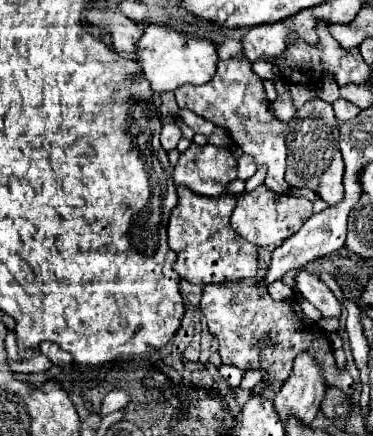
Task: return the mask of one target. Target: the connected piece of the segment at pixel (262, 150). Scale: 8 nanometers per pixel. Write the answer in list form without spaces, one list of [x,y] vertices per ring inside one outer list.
[[[226,60],[216,64],[216,74],[210,82],[202,86],[186,86],[178,88],[176,102],[180,108],[188,108],[198,116],[214,122],[216,126],[224,128],[236,146],[242,148],[244,154],[254,158],[254,164],[266,166],[266,188],[274,194],[290,194],[294,186],[284,180],[286,174],[286,134],[290,132],[288,124],[276,118],[270,100],[266,98],[262,80],[252,72],[248,60]]]

